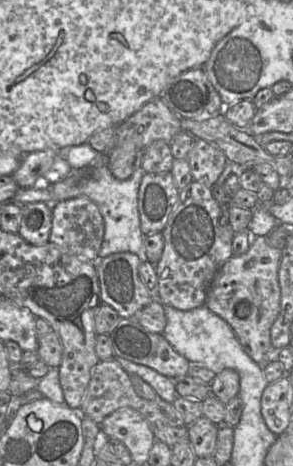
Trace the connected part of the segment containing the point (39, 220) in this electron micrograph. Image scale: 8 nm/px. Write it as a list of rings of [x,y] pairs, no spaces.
[[[46,202],[21,205],[22,220],[19,235],[34,246],[49,242],[52,228],[52,205]]]

